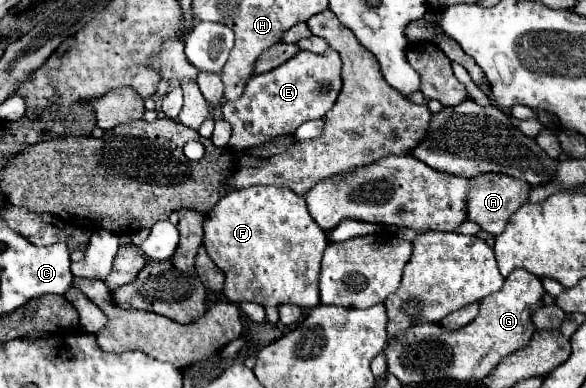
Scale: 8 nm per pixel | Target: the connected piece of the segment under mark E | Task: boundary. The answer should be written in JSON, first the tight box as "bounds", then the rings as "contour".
{"bounds":[222,50,342,152],"contour":[[[302,50],[286,64],[264,74],[254,74],[248,80],[242,98],[238,98],[238,102],[224,102],[222,106],[224,120],[232,126],[230,148],[236,152],[250,150],[276,136],[292,136],[296,128],[308,120],[324,118],[342,88],[340,68],[342,62],[336,50],[328,50],[326,54]]]}

